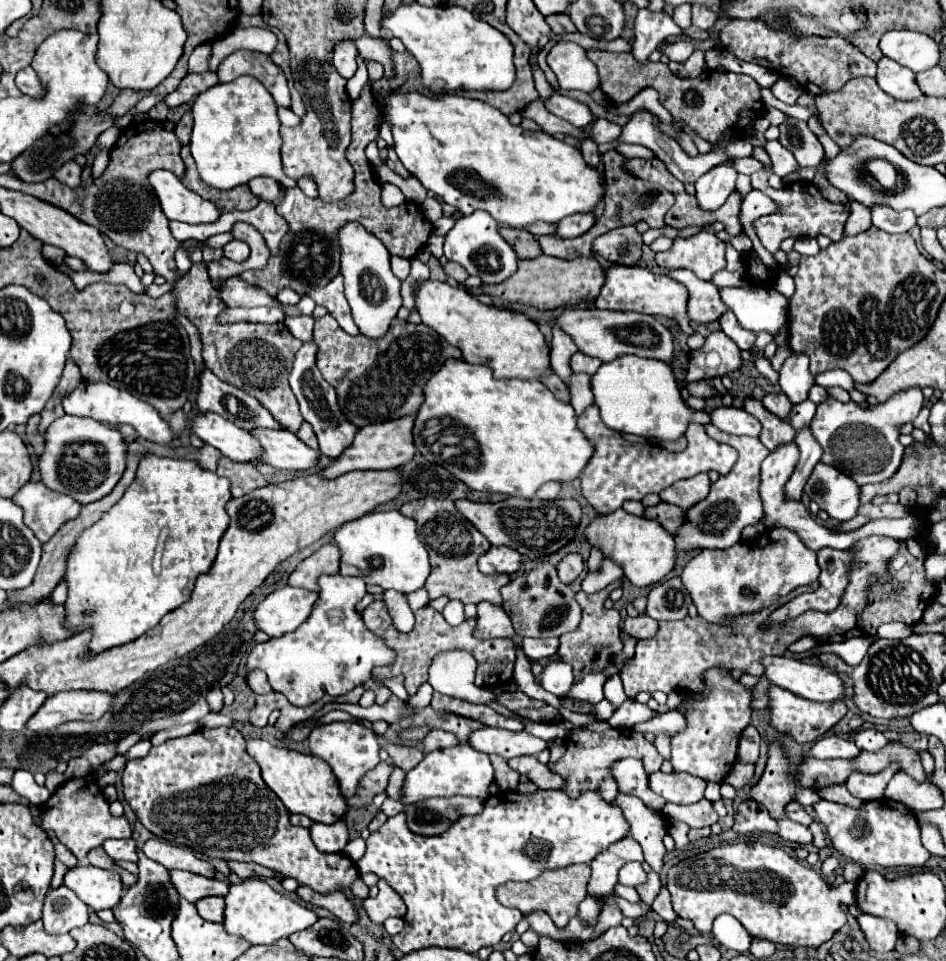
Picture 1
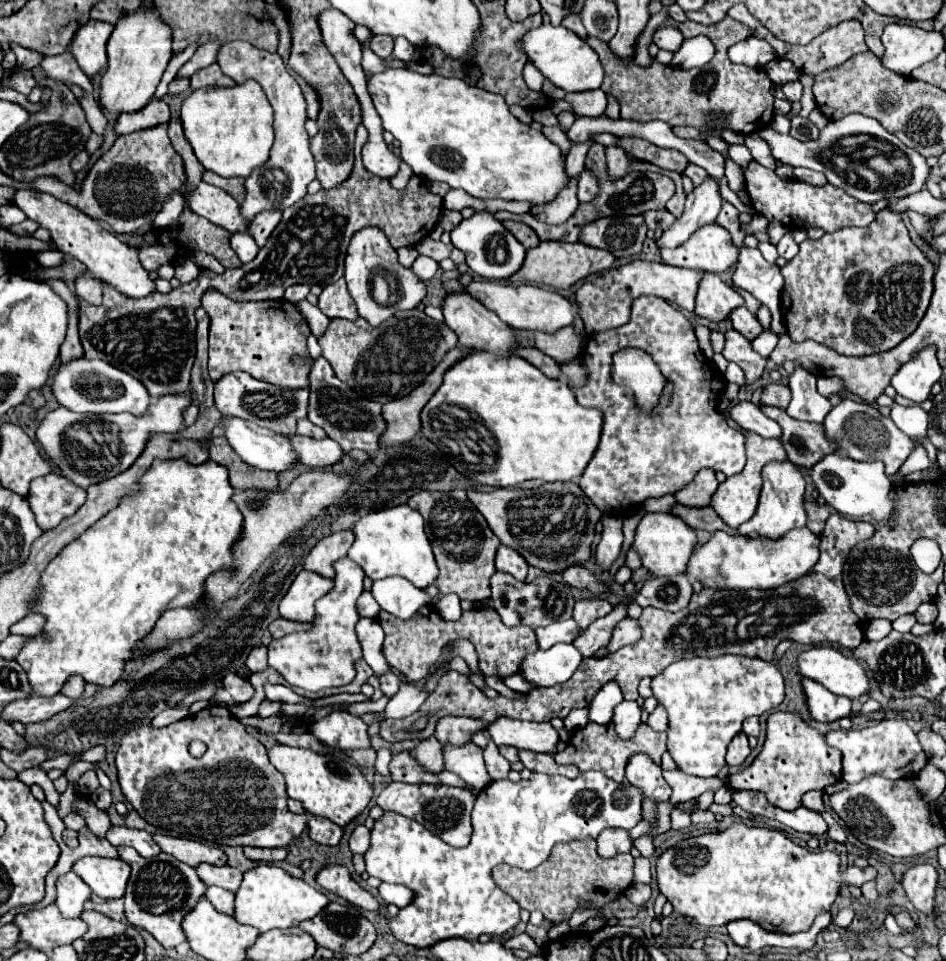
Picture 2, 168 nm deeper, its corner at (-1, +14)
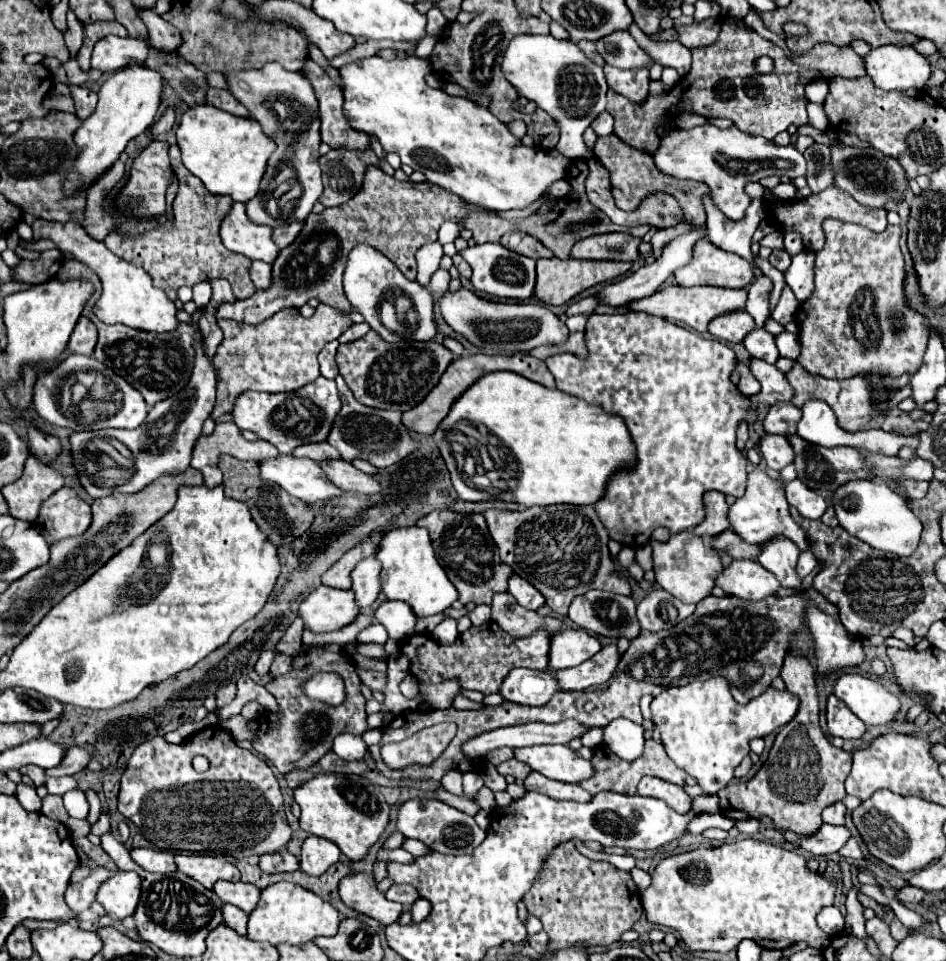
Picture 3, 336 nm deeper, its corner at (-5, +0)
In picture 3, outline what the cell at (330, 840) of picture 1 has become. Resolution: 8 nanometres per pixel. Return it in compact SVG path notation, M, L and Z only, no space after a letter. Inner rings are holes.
M308 836L304 840L300 854L300 868L306 874L320 876L338 860L340 860L340 850L332 842L318 836Z

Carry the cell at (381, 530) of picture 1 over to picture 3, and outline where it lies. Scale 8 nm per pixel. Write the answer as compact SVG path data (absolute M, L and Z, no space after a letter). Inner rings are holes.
M412 526L388 532L380 542L376 558L382 562L380 578L382 578L382 592L386 594L386 598L406 602L408 606L412 606L412 612L418 618L444 612L458 600L458 590L448 580L444 568L434 556L428 530Z

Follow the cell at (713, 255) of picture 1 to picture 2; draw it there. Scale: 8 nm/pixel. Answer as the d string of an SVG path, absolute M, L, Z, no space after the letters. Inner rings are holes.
M708 224L704 228L698 228L684 244L680 244L680 248L660 248L660 254L664 264L692 268L692 270L706 270L714 274L728 270L738 260L738 248L732 244L728 230L722 228L720 224Z

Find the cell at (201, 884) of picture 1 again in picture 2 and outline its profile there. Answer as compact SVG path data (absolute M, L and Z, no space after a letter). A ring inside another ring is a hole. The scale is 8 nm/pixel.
M200 864L196 866L196 872L200 880L206 886L220 886L230 892L236 892L236 888L242 882L242 872L232 866L212 866L212 864Z

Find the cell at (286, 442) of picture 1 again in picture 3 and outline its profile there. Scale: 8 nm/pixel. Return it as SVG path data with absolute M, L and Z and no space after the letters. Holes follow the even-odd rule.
M334 460L334 462L322 462L322 470L328 474L330 482L334 482L344 492L358 492L358 494L378 494L380 482L374 476L368 476L360 470L356 470L346 460Z

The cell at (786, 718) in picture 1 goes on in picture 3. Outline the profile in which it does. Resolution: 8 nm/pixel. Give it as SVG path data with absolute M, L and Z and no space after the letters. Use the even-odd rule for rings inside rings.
M836 696L828 698L826 716L828 716L830 736L840 736L846 740L858 740L866 734L866 724L856 714L852 714L852 710L842 700L838 700Z

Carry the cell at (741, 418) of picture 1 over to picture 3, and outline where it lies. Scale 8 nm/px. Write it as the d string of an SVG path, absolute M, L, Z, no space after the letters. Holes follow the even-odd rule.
M766 434L760 440L760 452L762 452L762 458L766 460L768 468L776 470L776 472L780 472L784 466L792 464L792 458L794 458L794 450L784 436Z

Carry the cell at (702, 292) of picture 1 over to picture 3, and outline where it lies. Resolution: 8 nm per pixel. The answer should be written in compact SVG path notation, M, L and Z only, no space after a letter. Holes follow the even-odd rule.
M742 310L742 312L730 312L720 318L714 318L712 324L708 326L708 332L716 340L740 344L754 328L756 328L756 324L752 322L752 316Z

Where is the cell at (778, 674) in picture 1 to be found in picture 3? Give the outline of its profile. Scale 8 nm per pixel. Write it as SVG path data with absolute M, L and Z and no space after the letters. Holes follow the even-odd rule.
M860 674L840 676L834 684L834 696L846 702L846 706L868 726L896 720L896 714L902 708L900 698L894 692L890 692L880 682Z

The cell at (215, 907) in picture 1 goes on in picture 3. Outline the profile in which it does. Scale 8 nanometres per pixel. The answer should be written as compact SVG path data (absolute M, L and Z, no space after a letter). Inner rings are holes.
M226 904L226 906L222 908L222 914L224 914L224 922L226 922L232 930L236 930L240 936L246 934L246 922L248 922L248 914L246 914L246 912L242 912L240 908L236 908L236 906L232 906L232 904Z

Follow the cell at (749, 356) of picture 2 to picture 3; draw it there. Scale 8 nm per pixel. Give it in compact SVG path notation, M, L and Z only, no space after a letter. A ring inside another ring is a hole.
M752 358L750 360L750 370L756 376L756 380L762 384L762 392L756 394L756 396L750 396L754 408L760 402L776 404L776 402L790 402L792 400L794 390L786 382L786 374L780 372L776 366L772 366L772 364L764 362L764 360Z

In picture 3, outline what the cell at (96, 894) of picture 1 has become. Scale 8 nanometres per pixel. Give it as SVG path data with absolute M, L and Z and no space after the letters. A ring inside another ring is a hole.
M116 872L100 886L96 900L104 906L110 918L124 920L126 916L132 916L136 912L140 892L142 880L136 872Z

